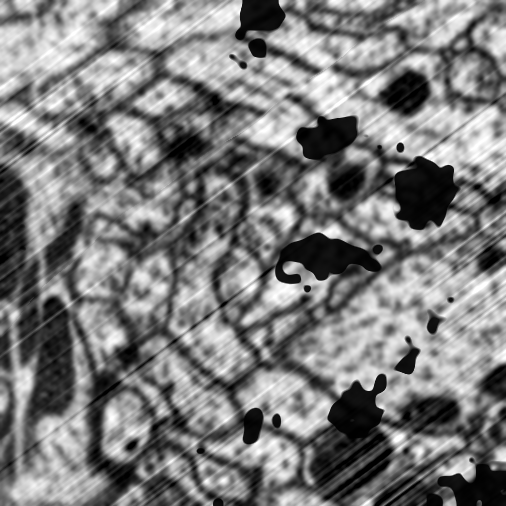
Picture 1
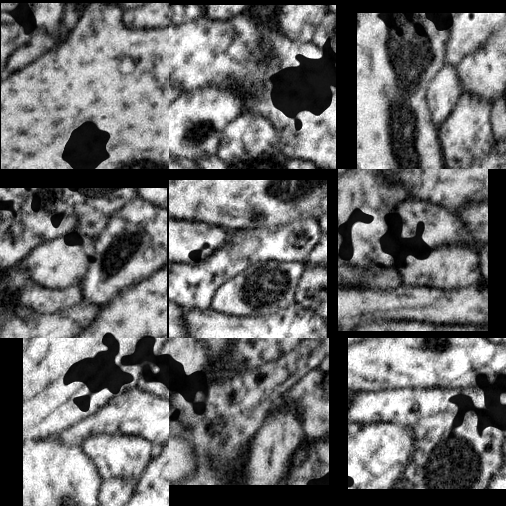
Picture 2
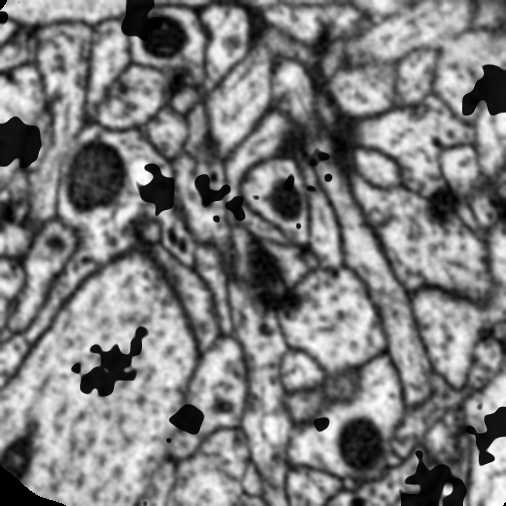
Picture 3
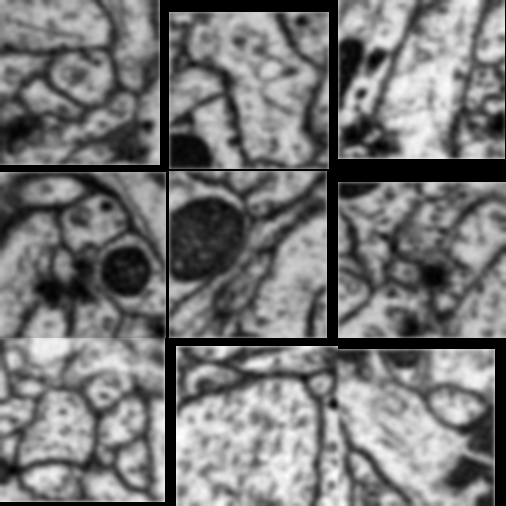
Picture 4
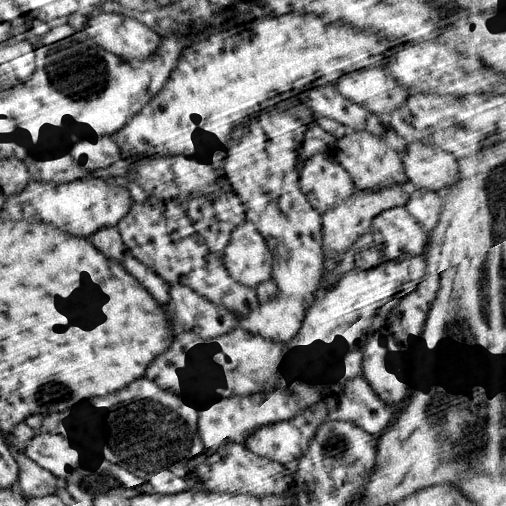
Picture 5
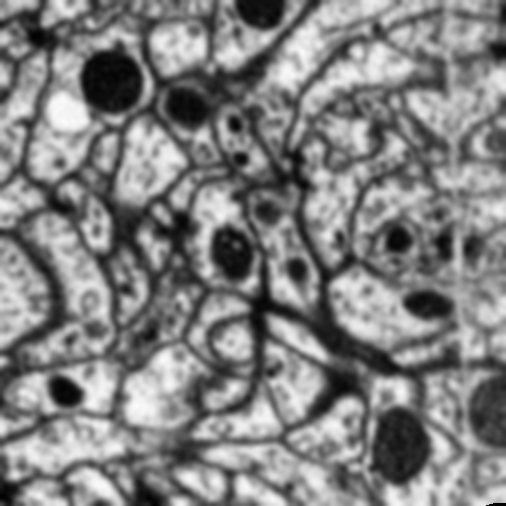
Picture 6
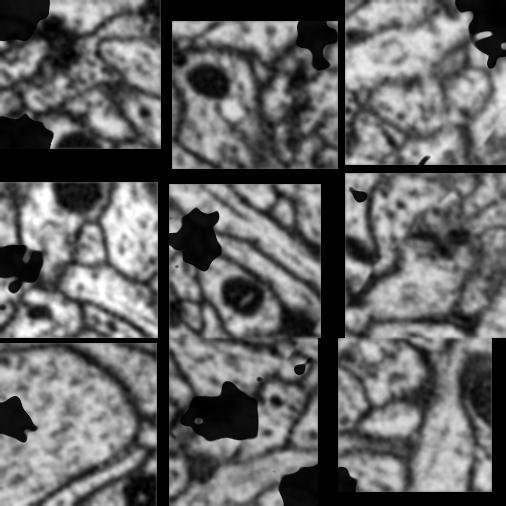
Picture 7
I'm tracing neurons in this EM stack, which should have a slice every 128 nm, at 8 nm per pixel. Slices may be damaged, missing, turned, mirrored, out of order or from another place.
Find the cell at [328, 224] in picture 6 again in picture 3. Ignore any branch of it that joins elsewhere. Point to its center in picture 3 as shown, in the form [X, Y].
[414, 136]

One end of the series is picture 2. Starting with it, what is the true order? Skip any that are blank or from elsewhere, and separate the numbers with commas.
2, 1, 5, 4, 3, 7, 6

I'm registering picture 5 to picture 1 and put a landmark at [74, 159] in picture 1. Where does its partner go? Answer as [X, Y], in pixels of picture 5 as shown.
[437, 147]

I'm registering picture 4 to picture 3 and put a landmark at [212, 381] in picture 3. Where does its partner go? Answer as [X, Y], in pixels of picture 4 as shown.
[486, 254]

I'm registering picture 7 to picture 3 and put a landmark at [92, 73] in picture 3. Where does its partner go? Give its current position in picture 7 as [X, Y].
[345, 446]

